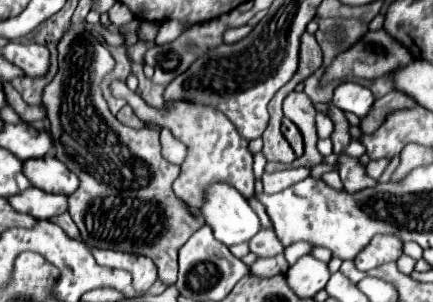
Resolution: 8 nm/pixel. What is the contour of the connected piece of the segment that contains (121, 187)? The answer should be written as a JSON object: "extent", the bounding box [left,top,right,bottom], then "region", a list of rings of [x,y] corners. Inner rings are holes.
{"extent":[44,31,204,273],"region":[[[68,31],[58,43],[60,69],[44,89],[54,153],[80,179],[74,195],[68,195],[68,211],[88,247],[146,255],[156,263],[158,271],[178,273],[178,249],[204,221],[192,217],[186,203],[174,195],[172,183],[180,167],[160,155],[158,129],[136,131],[108,111],[100,93],[100,79],[102,69],[112,69],[114,61],[102,47],[70,49],[72,43],[84,37]]]}

